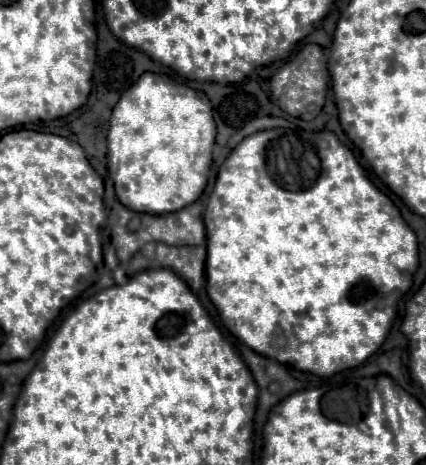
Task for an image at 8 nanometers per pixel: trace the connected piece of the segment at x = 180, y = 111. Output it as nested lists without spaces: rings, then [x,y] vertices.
[[[144,73],[116,103],[108,129],[108,170],[120,203],[148,215],[168,215],[194,203],[208,181],[216,125],[202,91]]]

